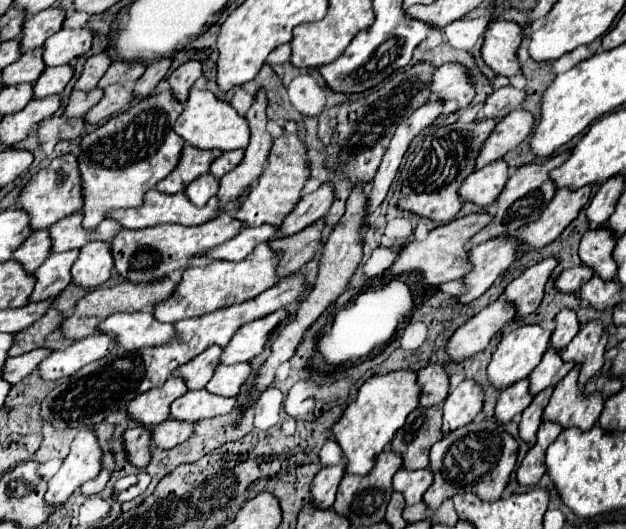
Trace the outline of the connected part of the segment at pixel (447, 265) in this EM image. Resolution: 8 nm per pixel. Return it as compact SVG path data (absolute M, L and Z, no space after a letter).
M471 213L467 217L453 219L453 221L445 223L441 227L429 231L427 239L407 243L401 249L397 261L391 265L389 273L391 275L399 275L399 273L405 273L405 271L421 271L423 283L427 283L427 285L441 285L445 281L451 281L451 279L457 279L457 277L465 277L467 271L471 271L469 251L465 249L465 245L471 241L471 237L475 233L479 233L489 223L491 223L491 215L489 213Z

